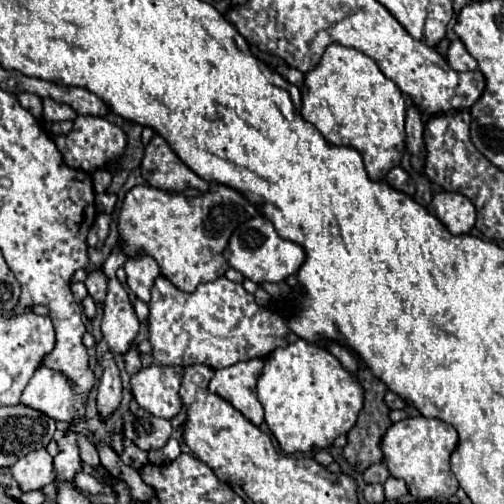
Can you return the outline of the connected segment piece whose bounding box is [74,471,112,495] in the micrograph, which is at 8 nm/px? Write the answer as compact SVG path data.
M76 473L76 477L74 477L74 485L78 487L78 489L82 489L82 491L88 491L88 493L92 493L92 495L96 495L96 493L112 493L112 487L106 487L106 485L102 485L100 481L96 481L92 475L86 475L86 473Z

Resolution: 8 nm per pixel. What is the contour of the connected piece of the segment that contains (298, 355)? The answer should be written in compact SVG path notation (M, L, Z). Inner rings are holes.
M304 339L288 345L278 347L270 357L264 361L264 371L258 379L258 401L266 413L266 425L270 427L272 435L278 439L278 445L284 453L308 453L312 449L326 449L338 435L346 435L358 421L362 403L364 403L364 389L358 379L342 367L342 363L326 349L312 345Z

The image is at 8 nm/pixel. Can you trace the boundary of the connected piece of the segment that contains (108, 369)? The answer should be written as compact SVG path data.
M108 351L102 357L102 377L98 385L98 411L102 417L112 415L112 411L120 405L122 397L122 381L120 381L120 369L114 361L112 351Z

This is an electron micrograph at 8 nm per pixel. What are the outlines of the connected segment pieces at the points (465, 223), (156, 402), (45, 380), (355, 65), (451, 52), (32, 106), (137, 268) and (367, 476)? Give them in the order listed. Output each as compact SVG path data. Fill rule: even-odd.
M436 193L432 199L432 209L444 227L454 235L470 233L476 223L476 209L472 201L460 193Z
M150 365L130 377L130 389L136 403L156 417L172 419L180 413L182 403L178 387L182 381L182 367Z
M36 369L34 377L26 385L22 393L22 403L46 413L58 421L72 421L76 415L76 405L84 405L82 419L86 419L88 399L76 397L76 391L60 373L52 373L52 369Z
M330 45L318 67L308 71L302 87L302 117L312 123L330 145L354 147L364 159L372 181L384 181L406 151L404 119L406 101L392 79L388 79L368 55L342 45Z
M454 39L448 47L448 63L456 71L474 71L478 67L476 59L466 51L464 43L460 39Z
M16 93L20 105L24 105L24 109L28 109L36 119L42 117L42 99L36 97L34 93Z
M136 255L136 257L128 257L128 261L124 263L124 271L128 277L128 287L136 293L136 297L148 303L150 287L154 279L160 275L158 263L148 255Z
M384 463L370 465L370 467L364 471L364 481L366 481L366 483L384 483L388 477L390 477L390 473L388 473L388 469L386 469Z

